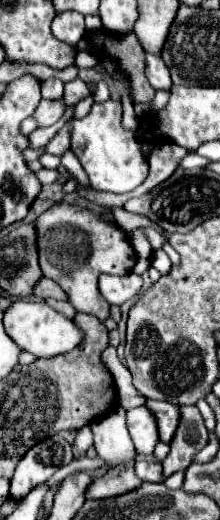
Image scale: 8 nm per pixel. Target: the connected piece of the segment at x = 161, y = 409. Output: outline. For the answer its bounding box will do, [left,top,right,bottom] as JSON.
[146,401,180,443]

